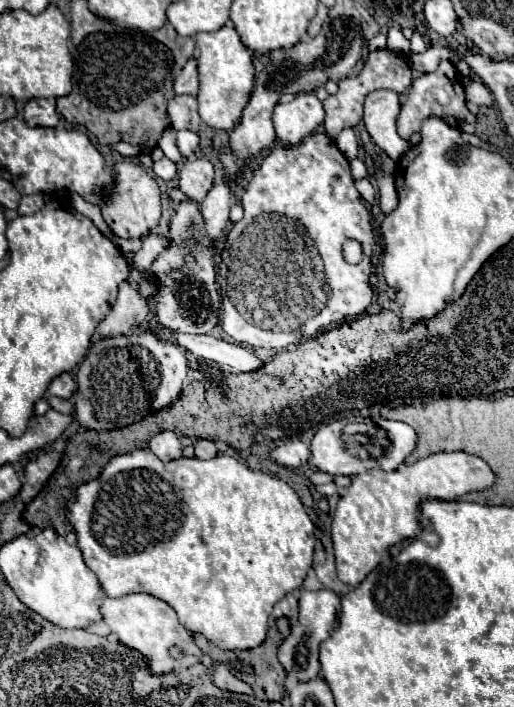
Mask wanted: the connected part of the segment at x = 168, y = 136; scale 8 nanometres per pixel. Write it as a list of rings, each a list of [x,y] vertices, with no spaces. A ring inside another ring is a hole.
[[[167,128],[167,130],[163,132],[163,136],[161,136],[161,140],[157,142],[157,148],[161,148],[161,150],[163,150],[165,158],[169,158],[171,162],[179,164],[179,162],[183,160],[183,156],[181,156],[181,152],[177,150],[175,136],[177,136],[177,130],[173,130],[173,128]]]

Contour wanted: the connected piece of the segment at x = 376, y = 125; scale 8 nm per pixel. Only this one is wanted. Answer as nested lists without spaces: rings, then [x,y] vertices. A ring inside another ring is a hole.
[[[373,90],[367,94],[367,98],[365,98],[365,126],[367,126],[373,142],[395,162],[409,150],[409,142],[397,134],[397,126],[395,126],[397,116],[399,116],[399,94],[391,92],[391,90]]]

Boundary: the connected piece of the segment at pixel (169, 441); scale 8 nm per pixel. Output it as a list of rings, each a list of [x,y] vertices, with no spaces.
[[[165,430],[161,434],[155,434],[149,440],[149,450],[161,460],[161,462],[171,462],[181,458],[181,442],[177,438],[177,434]]]

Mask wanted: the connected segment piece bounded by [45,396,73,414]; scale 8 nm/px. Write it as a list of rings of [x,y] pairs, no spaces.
[[[45,396],[45,400],[47,400],[49,406],[51,406],[53,410],[57,410],[57,412],[65,412],[65,414],[67,414],[67,412],[69,412],[69,414],[73,412],[69,400],[61,400],[61,398],[55,398],[55,396]]]

